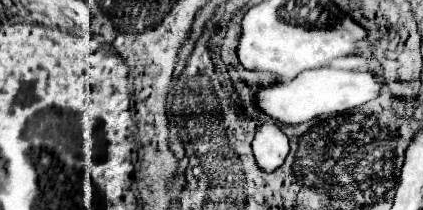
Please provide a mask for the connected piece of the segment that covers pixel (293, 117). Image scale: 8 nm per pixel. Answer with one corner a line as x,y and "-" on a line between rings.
313,69
303,71
291,81
279,81
269,87
261,87
255,97
259,109
273,117
279,123
305,123
313,117
341,115
349,109
361,107
367,101
373,101
381,93
381,83
373,73
357,71
339,71
339,69

